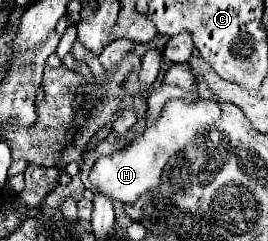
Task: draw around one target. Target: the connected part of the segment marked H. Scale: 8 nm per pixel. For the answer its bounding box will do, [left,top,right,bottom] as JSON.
[90,99,220,203]

